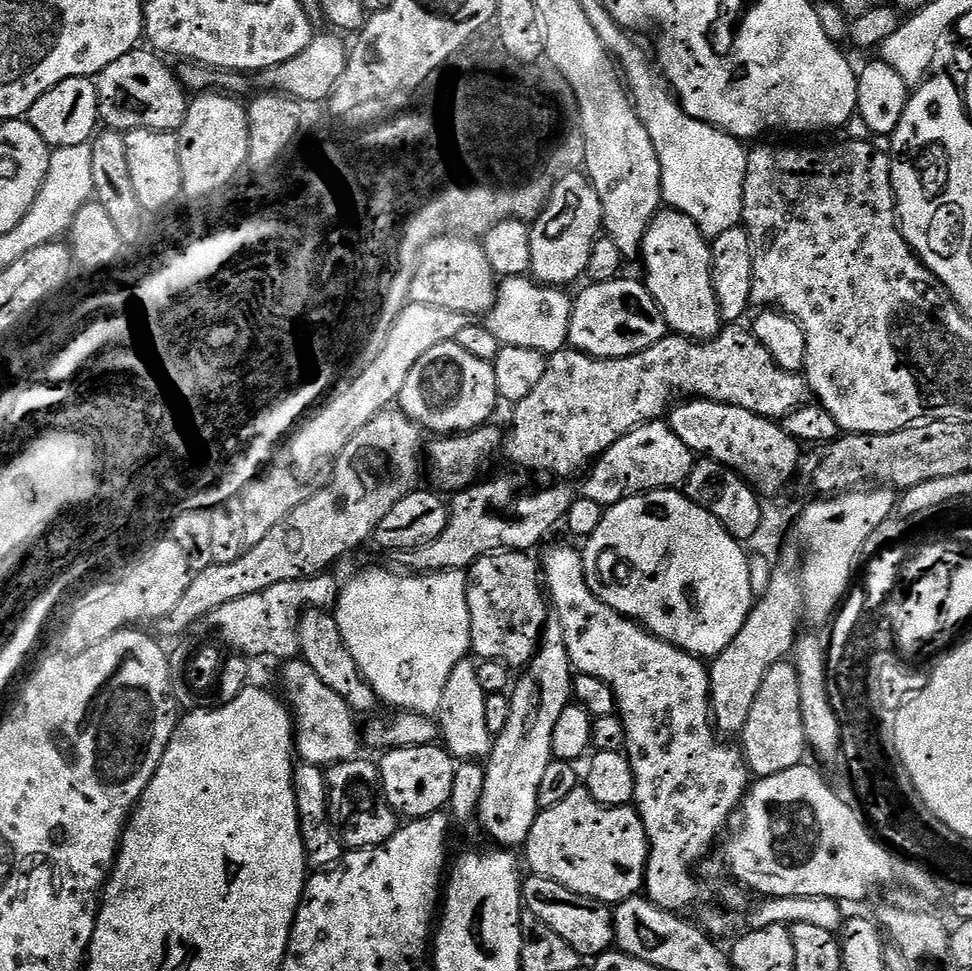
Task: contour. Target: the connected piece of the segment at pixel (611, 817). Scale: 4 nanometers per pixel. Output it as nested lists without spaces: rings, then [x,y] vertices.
[[[584,786],[576,788],[574,794],[562,798],[558,806],[541,810],[536,816],[526,845],[528,864],[535,875],[550,878],[574,890],[574,894],[600,900],[609,906],[621,904],[623,900],[629,900],[643,889],[644,875],[648,869],[649,849],[648,834],[635,807],[607,808],[602,806]]]

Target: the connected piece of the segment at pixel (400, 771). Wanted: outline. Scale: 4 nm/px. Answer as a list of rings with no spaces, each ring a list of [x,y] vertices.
[[[439,743],[422,746],[390,748],[378,760],[380,777],[388,804],[404,818],[420,820],[435,812],[444,812],[453,803],[454,776],[458,761],[447,748]]]

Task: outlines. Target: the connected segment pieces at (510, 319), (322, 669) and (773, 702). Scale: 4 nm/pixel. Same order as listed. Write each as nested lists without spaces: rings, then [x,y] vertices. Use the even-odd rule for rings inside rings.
[[[527,275],[522,276],[509,276],[499,281],[496,290],[496,306],[491,312],[487,313],[486,316],[486,327],[500,339],[501,345],[509,344],[510,346],[526,346],[530,350],[538,350],[545,354],[551,354],[554,352],[560,352],[568,344],[568,331],[570,330],[570,320],[572,318],[572,307],[574,305],[573,297],[567,296],[565,289],[560,286],[553,286],[551,284],[542,284],[537,282],[535,279],[529,278]]]
[[[313,608],[305,611],[300,617],[300,656],[308,663],[309,673],[322,678],[334,694],[338,694],[351,706],[353,713],[372,712],[378,705],[376,692],[364,680],[346,638],[342,638],[342,630],[338,630],[338,622],[331,611],[323,608]]]
[[[778,663],[766,674],[762,690],[758,690],[754,698],[754,710],[750,712],[742,739],[746,763],[751,773],[758,778],[790,770],[790,766],[798,766],[805,759],[804,751],[807,753],[810,745],[804,729],[802,694],[795,663]]]

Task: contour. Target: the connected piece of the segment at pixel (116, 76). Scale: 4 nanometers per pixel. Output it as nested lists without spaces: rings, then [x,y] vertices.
[[[137,46],[122,54],[118,62],[110,62],[110,66],[95,77],[100,118],[105,129],[125,134],[134,130],[179,133],[182,122],[186,122],[190,96],[180,83],[179,75],[168,69],[167,62],[163,55]]]

